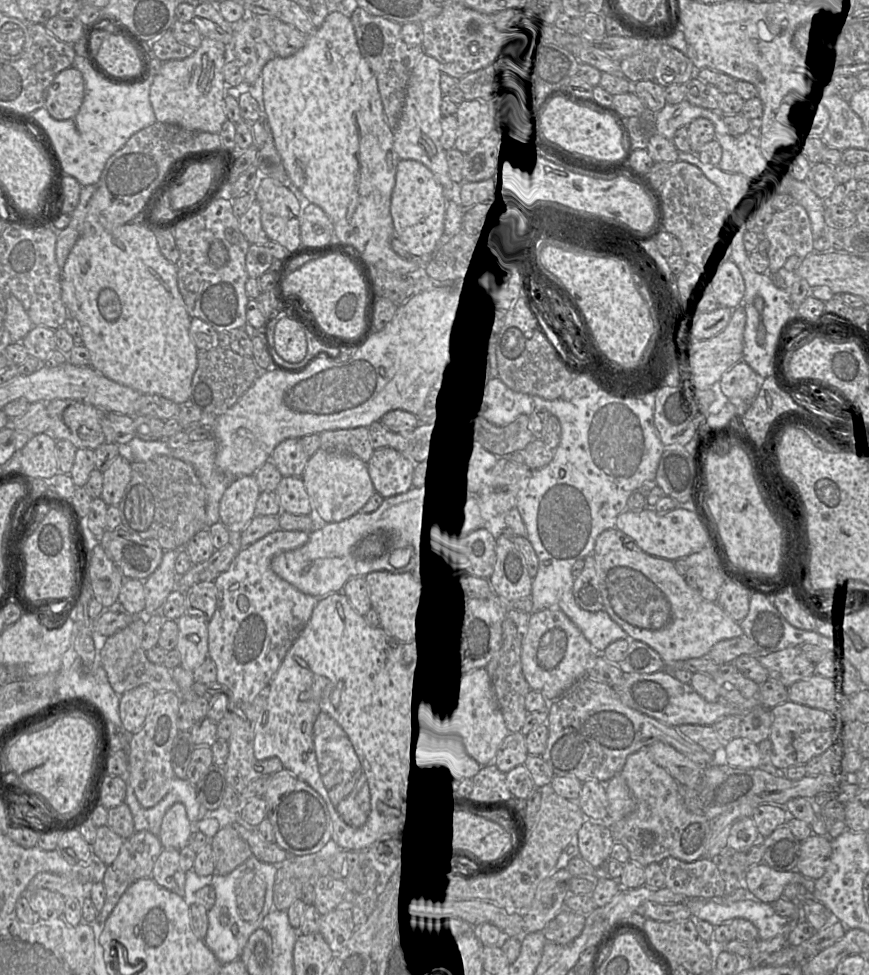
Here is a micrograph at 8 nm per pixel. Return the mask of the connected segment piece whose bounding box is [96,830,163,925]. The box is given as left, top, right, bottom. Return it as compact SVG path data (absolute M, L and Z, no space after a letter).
M146 830L135 832L130 838L125 839L116 860L106 868L102 881L106 898L102 910L98 912L96 922L104 925L127 888L137 880L151 877L155 861L162 850L158 836Z

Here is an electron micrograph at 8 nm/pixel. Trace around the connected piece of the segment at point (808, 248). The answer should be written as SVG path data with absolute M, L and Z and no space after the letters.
M797 202L787 208L777 208L774 218L765 228L765 237L769 241L767 274L775 274L790 256L803 259L814 252L810 219Z

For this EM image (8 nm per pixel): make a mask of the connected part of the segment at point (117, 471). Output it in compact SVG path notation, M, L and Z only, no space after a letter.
M127 455L116 457L109 468L103 472L100 498L109 506L119 504L131 479L131 461Z

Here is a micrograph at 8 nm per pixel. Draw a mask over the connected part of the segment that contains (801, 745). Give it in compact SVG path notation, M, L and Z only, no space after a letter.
M786 701L771 709L772 724L768 739L772 744L770 763L779 769L803 766L836 740L841 723L822 710Z

